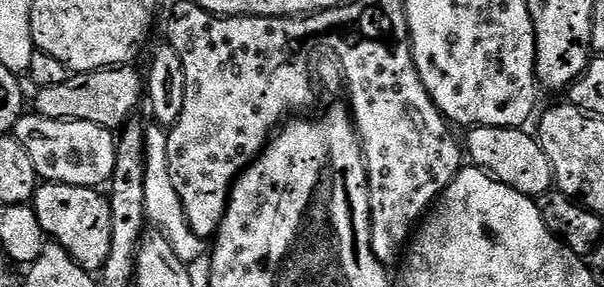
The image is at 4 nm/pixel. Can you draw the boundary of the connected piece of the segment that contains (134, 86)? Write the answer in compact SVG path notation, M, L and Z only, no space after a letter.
M135 66L102 68L96 72L81 72L68 75L61 86L49 86L34 93L34 111L54 120L76 120L93 122L102 128L119 130L132 119L135 107L145 96L145 80Z

